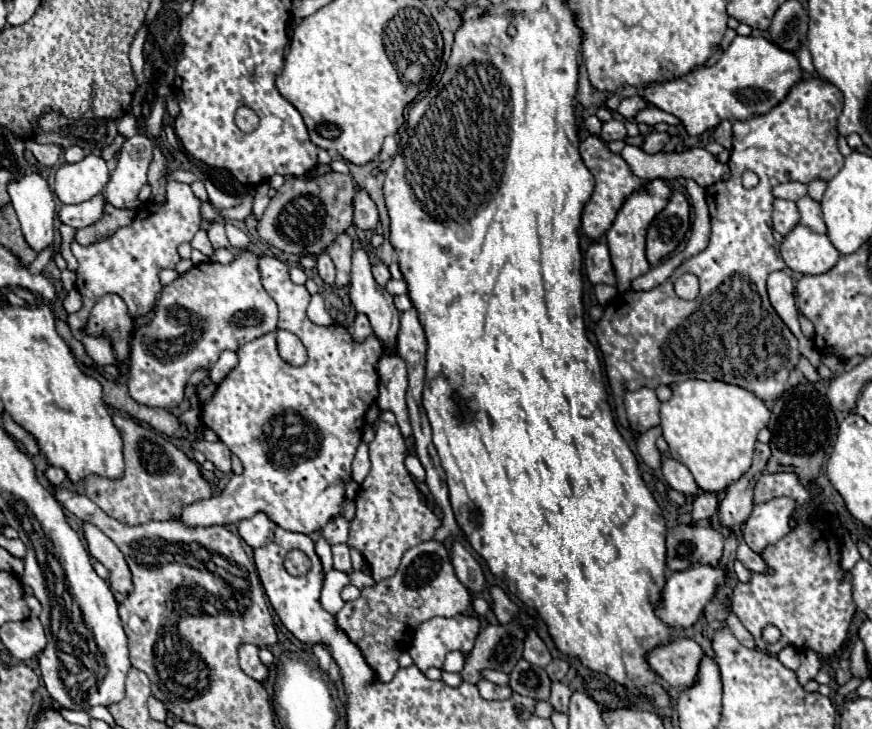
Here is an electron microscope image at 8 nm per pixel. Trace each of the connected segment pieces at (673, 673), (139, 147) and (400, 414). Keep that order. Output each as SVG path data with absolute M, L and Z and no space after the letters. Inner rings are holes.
M678 637L674 643L648 653L648 663L656 675L676 689L688 689L698 681L702 659L702 647L686 637Z
M126 115L124 119L118 121L118 133L124 135L124 145L122 145L122 155L120 161L116 163L116 169L110 175L110 181L106 185L106 201L118 209L138 209L142 201L138 199L138 193L142 185L146 185L146 173L148 165L152 161L152 141L140 131L138 119L134 115Z
M382 353L376 363L378 373L378 407L388 409L396 415L398 427L404 437L412 435L408 407L406 407L406 363L398 357L398 353Z

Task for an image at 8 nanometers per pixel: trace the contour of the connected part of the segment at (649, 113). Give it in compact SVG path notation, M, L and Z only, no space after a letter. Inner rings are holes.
M644 107L636 113L634 117L636 123L648 123L648 125L656 125L656 123L668 123L668 125L678 125L680 121L676 117L672 117L670 113L664 113L656 107Z

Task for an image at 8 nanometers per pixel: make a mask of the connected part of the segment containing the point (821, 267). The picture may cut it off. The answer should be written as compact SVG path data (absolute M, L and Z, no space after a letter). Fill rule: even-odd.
M798 223L782 241L780 255L788 269L802 275L820 275L830 271L840 253L836 253L834 245L826 235L814 233L806 225Z

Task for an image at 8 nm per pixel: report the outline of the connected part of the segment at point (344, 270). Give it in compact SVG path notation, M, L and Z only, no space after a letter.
M338 233L334 241L326 247L326 253L332 257L336 265L336 285L348 285L350 277L350 255L352 255L352 239L348 233Z

